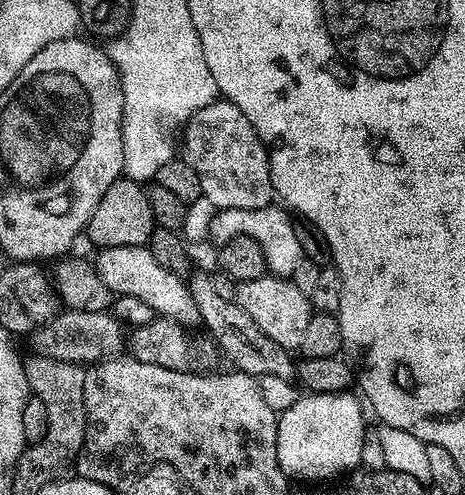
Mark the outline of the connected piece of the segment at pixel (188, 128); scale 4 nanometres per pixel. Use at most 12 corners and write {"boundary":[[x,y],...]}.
{"boundary":[[235,104],[184,123],[183,161],[204,201],[274,201],[269,151]]}

